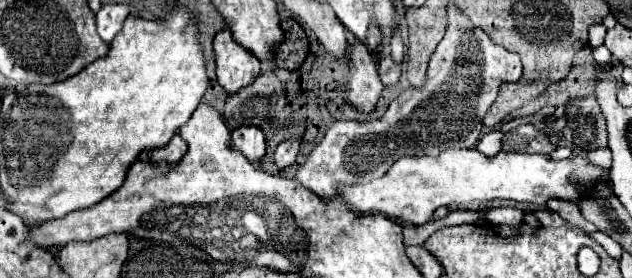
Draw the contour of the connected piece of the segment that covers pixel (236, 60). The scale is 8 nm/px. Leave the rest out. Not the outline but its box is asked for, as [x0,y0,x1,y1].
[215,28,261,94]

